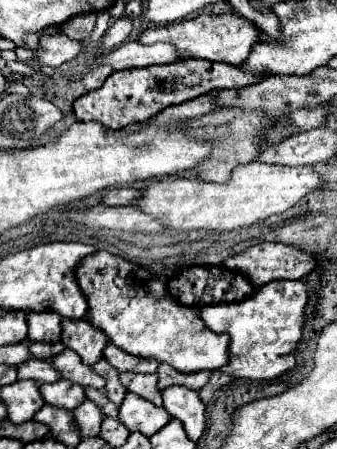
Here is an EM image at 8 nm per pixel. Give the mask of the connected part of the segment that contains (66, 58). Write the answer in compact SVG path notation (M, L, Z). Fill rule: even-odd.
M54 34L54 36L42 36L40 38L40 46L34 52L34 60L40 66L50 66L50 68L58 68L64 62L70 62L78 56L80 52L80 44L76 40L70 40L68 36L62 34Z

